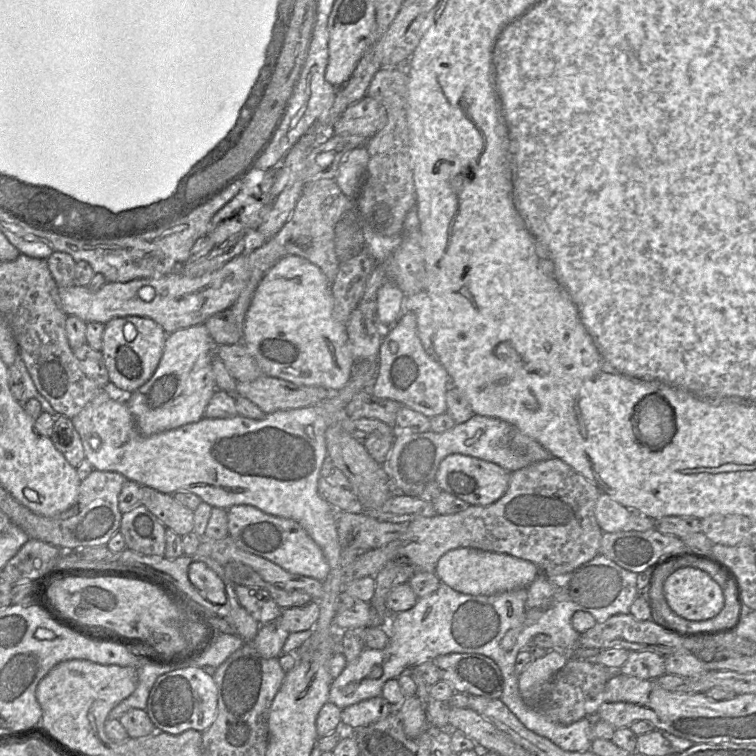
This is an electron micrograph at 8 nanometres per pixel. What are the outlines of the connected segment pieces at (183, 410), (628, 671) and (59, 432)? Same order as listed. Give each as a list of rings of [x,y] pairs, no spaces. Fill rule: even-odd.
[[[204,323],[167,336],[163,355],[152,377],[126,397],[125,402],[142,435],[176,429],[204,417],[206,407],[217,390],[212,359],[218,346]]]
[[[629,652],[619,673],[643,680],[657,679],[666,674],[664,657],[653,652]]]
[[[66,416],[57,417],[50,440],[72,467],[77,468],[85,459],[80,435],[70,418]]]

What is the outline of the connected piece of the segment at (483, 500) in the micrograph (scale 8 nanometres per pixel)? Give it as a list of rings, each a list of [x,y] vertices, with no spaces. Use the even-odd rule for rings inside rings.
[[[451,454],[444,458],[437,470],[435,482],[449,493],[472,506],[488,506],[498,501],[507,491],[510,472],[495,463],[476,457]]]

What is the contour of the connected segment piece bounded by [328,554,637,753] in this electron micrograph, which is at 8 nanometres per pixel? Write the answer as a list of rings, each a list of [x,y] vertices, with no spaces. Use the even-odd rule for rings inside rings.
[[[598,554],[589,562],[575,570],[554,576],[539,573],[536,579],[527,587],[510,590],[494,595],[468,595],[459,593],[440,581],[440,586],[429,596],[419,598],[411,609],[393,614],[386,623],[389,641],[382,650],[364,648],[360,656],[346,664],[340,675],[331,684],[328,701],[344,709],[363,700],[381,695],[383,685],[389,679],[398,678],[408,667],[415,667],[438,656],[452,653],[481,654],[495,661],[499,666],[503,679],[503,692],[500,700],[530,731],[545,737],[555,745],[568,752],[587,752],[592,744],[592,725],[601,720],[598,713],[583,718],[569,725],[562,725],[548,720],[538,708],[531,708],[523,701],[518,684],[518,674],[515,672],[517,655],[523,649],[532,645],[533,638],[538,634],[547,635],[568,660],[579,648],[580,633],[572,627],[572,616],[577,611],[590,613],[597,623],[603,623],[611,616],[629,614],[633,601],[637,598],[637,574],[618,566],[604,555]],[[375,666],[381,666],[383,673],[377,679],[370,678],[370,672]],[[349,684],[355,684],[356,689],[351,695],[344,695],[341,689]]]

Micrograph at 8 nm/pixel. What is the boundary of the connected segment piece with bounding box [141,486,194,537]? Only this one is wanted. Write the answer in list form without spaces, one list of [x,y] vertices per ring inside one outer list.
[[[142,486],[141,504],[180,537],[194,530],[194,511],[177,502],[173,495]]]

